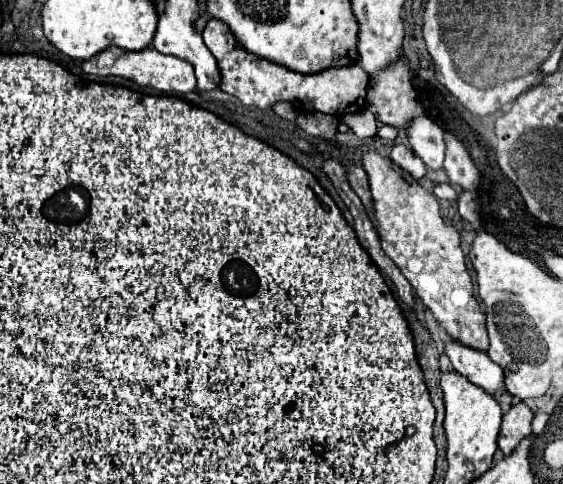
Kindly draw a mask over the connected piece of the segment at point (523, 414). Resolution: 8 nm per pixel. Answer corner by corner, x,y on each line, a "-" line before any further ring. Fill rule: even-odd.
526,403
512,405
512,409
504,415
502,431
498,437
498,447
502,449
504,455
510,455
522,439
532,435
532,427
530,427
532,419
534,419
534,413

